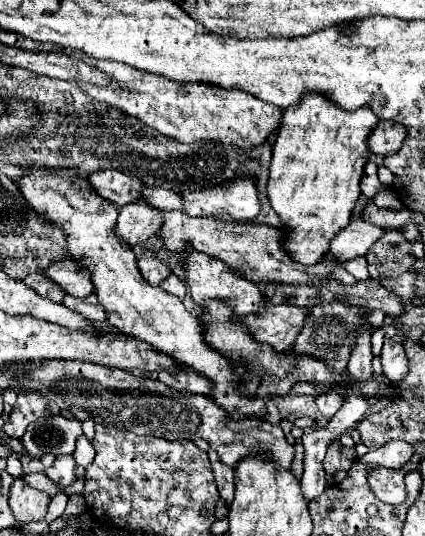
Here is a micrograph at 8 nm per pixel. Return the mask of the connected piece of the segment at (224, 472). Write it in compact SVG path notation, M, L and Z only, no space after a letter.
M214 449L208 451L210 463L212 463L212 471L216 477L216 485L218 485L218 493L220 495L232 495L234 493L234 469L224 465L218 455L214 453Z

